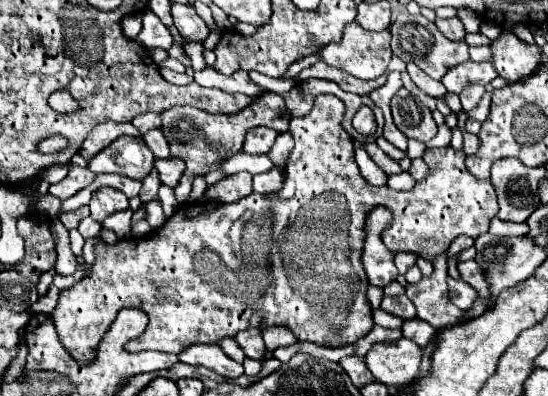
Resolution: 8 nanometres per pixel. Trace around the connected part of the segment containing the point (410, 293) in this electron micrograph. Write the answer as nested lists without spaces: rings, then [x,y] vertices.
[[[447,254],[438,255],[434,261],[434,271],[429,279],[421,279],[415,285],[407,285],[407,297],[417,307],[417,317],[433,325],[435,329],[443,325],[457,325],[469,321],[465,311],[455,307],[448,297]]]

